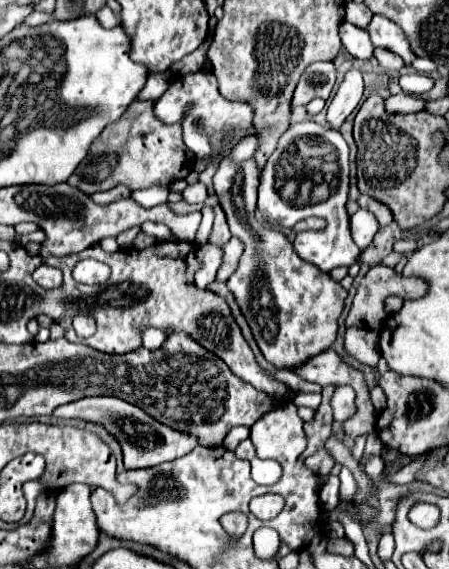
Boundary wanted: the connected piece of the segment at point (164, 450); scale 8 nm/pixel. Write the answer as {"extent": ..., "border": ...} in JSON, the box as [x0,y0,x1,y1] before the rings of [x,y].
{"extent":[53,397,197,469],"border":[[[87,397],[75,403],[65,403],[53,411],[53,417],[69,417],[69,419],[83,419],[97,425],[103,425],[121,445],[125,469],[141,469],[141,467],[155,467],[165,461],[173,461],[181,455],[187,455],[191,449],[197,447],[197,437],[173,431],[163,423],[151,419],[139,407],[117,399],[117,397]]]}

